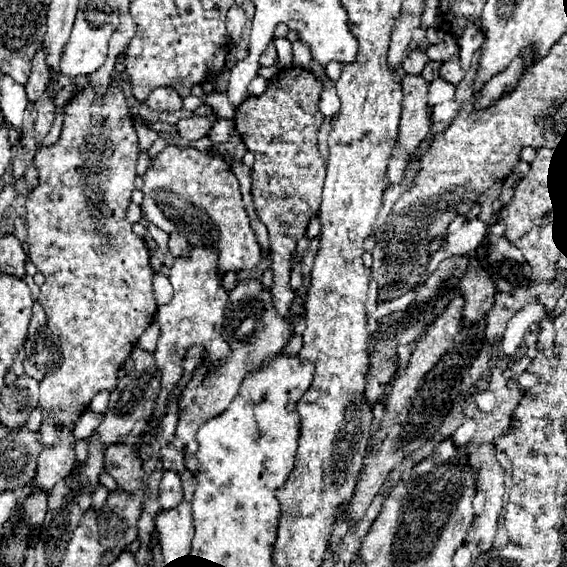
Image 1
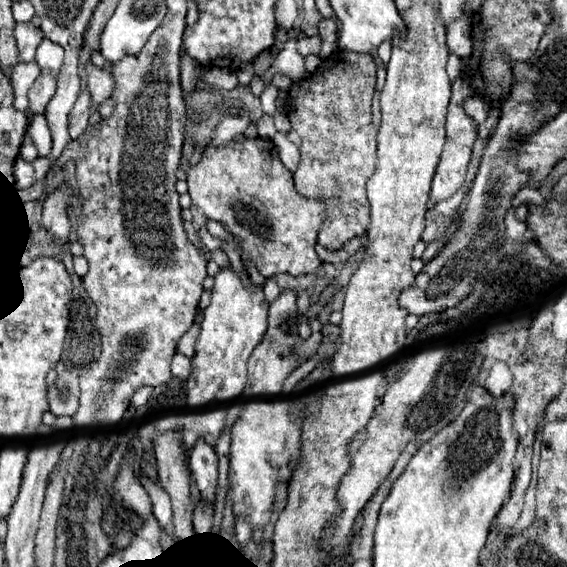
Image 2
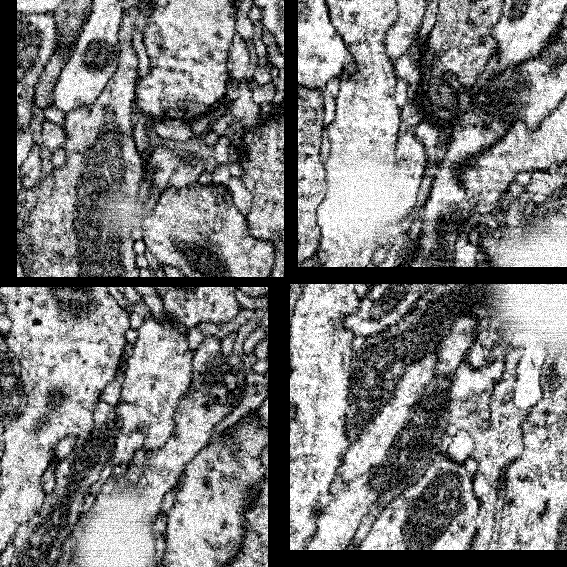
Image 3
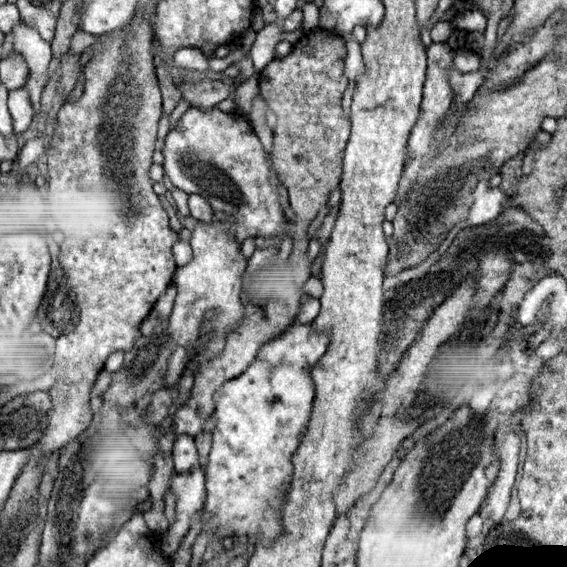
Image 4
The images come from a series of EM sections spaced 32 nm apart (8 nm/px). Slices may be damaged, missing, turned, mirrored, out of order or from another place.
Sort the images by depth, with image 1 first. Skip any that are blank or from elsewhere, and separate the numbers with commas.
1, 4, 3, 2

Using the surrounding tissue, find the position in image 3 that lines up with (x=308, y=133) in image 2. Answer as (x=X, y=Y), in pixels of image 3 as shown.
(x=261, y=176)

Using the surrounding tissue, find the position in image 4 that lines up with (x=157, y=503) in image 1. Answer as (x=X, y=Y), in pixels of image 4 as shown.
(x=171, y=464)

